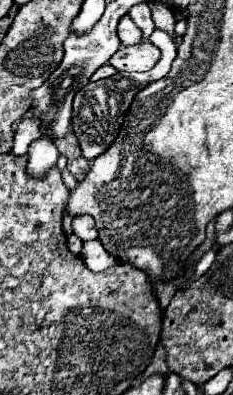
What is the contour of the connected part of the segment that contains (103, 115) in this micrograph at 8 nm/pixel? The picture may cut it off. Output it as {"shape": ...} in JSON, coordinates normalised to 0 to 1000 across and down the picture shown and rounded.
{"shape":[[[678,71],[652,81],[639,99],[695,132],[695,147],[678,152],[678,162],[652,177],[592,187],[489,187],[472,197],[446,197],[446,203],[421,203],[421,208],[386,208],[369,223],[352,223],[318,243],[309,324],[318,324],[318,339],[326,339],[335,359],[343,359],[352,395],[369,405],[403,405],[438,385],[455,385],[464,370],[489,359],[489,349],[506,344],[515,314],[532,304],[532,289],[549,284],[558,258],[584,243],[584,233],[601,223],[618,223],[635,208],[704,197],[704,187],[721,187],[730,162],[755,147],[755,106],[738,101],[738,91],[712,76],[678,76]]]}

